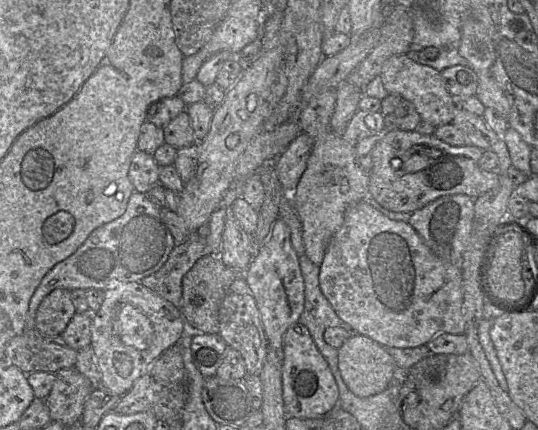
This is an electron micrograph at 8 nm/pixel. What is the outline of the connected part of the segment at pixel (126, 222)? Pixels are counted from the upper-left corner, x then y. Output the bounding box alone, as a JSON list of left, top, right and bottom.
[25,190,176,331]

